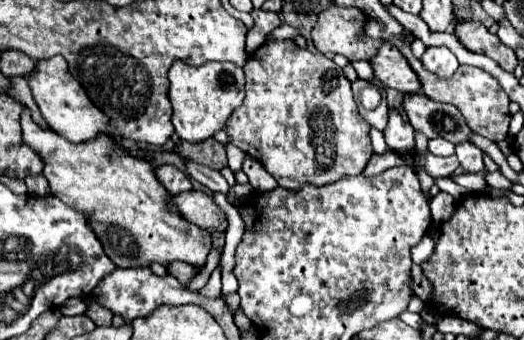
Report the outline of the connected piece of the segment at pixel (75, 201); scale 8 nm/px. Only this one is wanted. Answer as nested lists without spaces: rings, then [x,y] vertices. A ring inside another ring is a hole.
[[[25,104],[21,108],[23,142],[41,156],[45,164],[43,176],[49,180],[51,194],[87,216],[87,224],[95,230],[95,236],[115,266],[149,266],[151,262],[167,266],[171,260],[183,260],[195,266],[205,264],[211,250],[211,234],[179,220],[175,212],[163,208],[169,192],[159,184],[147,160],[123,150],[109,134],[73,144],[55,130],[37,126],[29,108]]]

